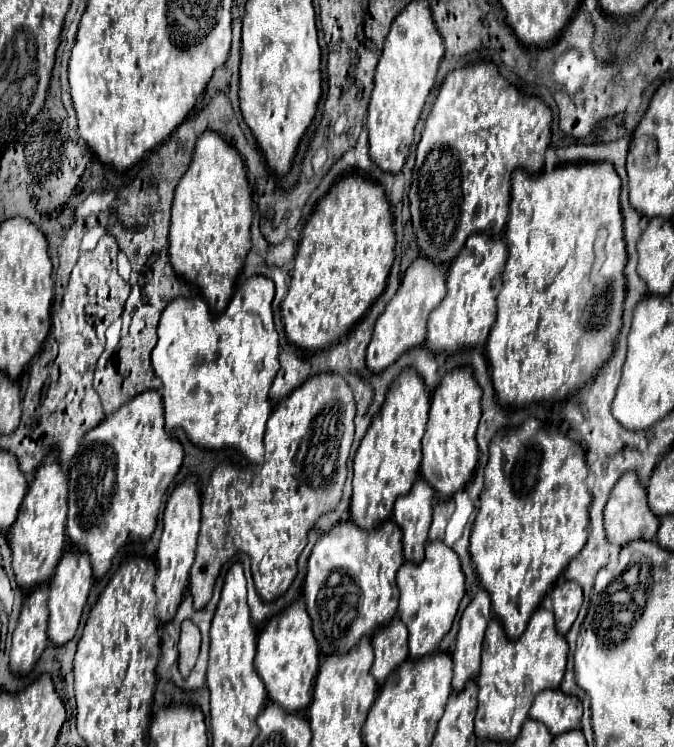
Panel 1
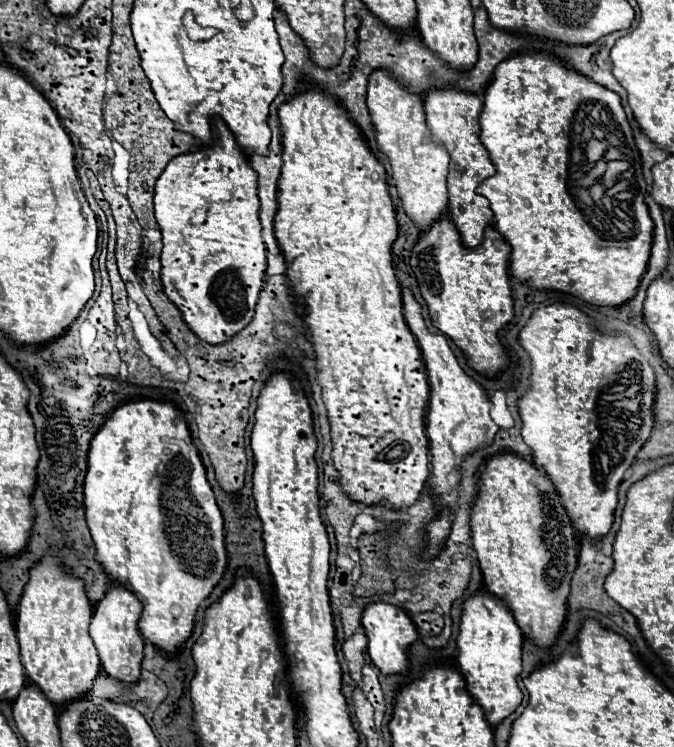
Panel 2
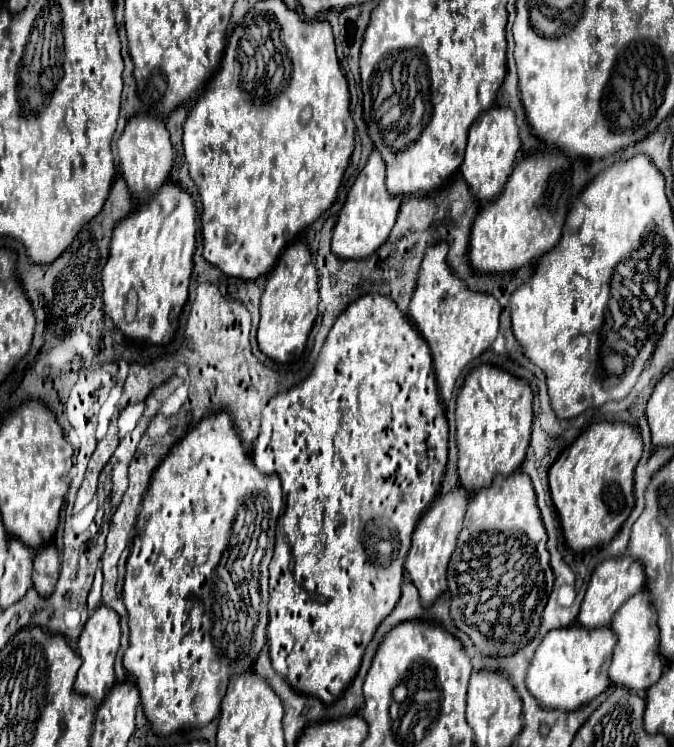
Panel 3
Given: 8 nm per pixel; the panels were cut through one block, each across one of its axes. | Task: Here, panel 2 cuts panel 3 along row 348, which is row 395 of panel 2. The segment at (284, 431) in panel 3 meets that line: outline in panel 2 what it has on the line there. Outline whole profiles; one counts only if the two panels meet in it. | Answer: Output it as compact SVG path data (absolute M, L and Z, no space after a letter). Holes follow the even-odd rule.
M308 90L298 96L294 96L288 104L282 104L278 108L278 118L282 126L282 174L280 174L280 188L278 188L278 214L276 214L276 238L278 246L282 246L282 254L286 258L286 276L292 282L292 292L294 296L300 296L306 306L306 326L310 330L310 342L316 352L316 368L318 368L318 382L322 386L322 400L328 410L330 418L330 438L332 438L332 462L334 468L338 470L338 478L342 484L342 490L350 494L350 498L358 498L362 504L380 504L392 510L406 510L416 500L420 498L420 492L424 490L424 484L430 476L428 470L428 438L424 430L424 418L426 418L426 398L430 394L428 382L426 382L426 368L422 366L422 354L418 350L418 342L410 328L406 326L404 314L402 314L402 288L398 284L394 266L392 266L392 244L398 234L398 224L396 224L396 210L388 194L388 184L386 184L386 170L384 166L374 158L370 152L362 132L356 128L356 124L348 118L348 112L344 110L338 100L334 100L330 94L322 90ZM394 440L406 440L410 444L410 452L406 458L402 458L396 464L388 464L382 460L376 460L380 450L384 450L388 444Z

